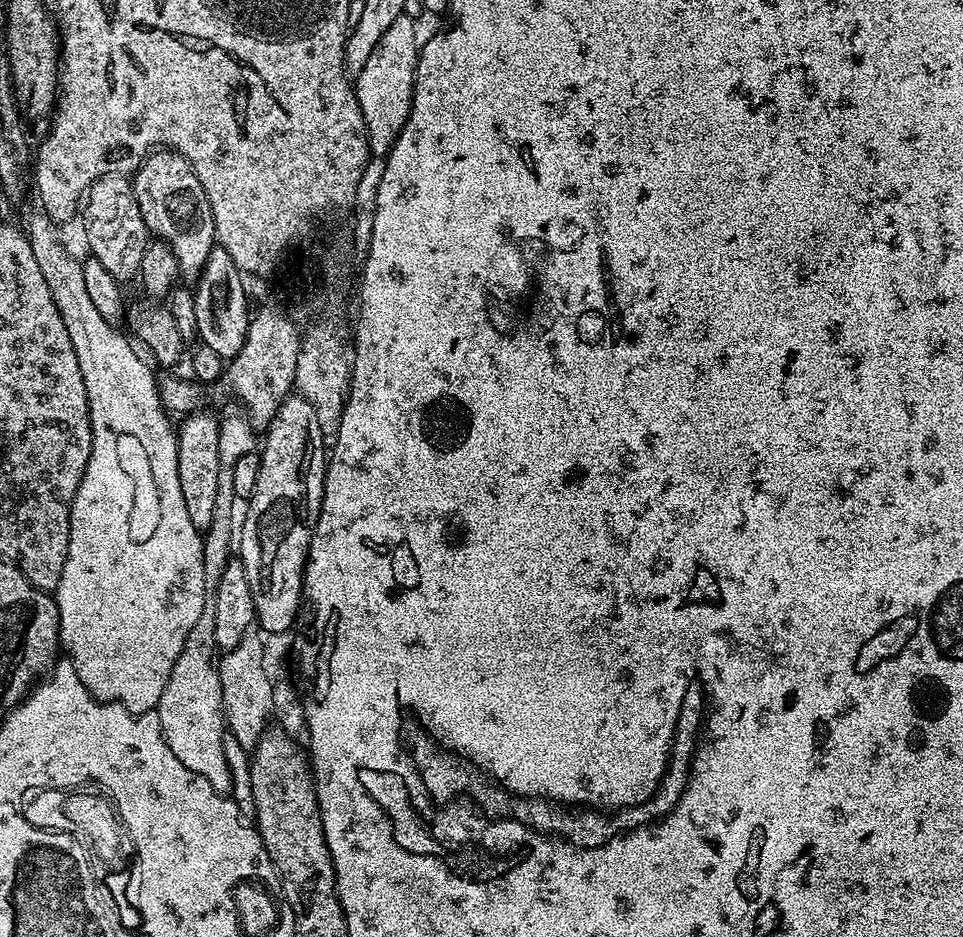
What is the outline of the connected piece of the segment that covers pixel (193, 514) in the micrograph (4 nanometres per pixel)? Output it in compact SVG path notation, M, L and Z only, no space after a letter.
M193 411L185 415L178 424L176 449L178 450L178 482L182 482L182 498L186 498L186 511L190 514L190 522L201 530L207 530L214 518L214 497L217 496L217 481L219 470L219 428L220 421L208 412Z

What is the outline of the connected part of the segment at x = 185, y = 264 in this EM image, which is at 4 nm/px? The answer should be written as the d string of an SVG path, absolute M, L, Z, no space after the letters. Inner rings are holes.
M153 150L148 153L143 164L136 169L131 177L132 193L138 202L138 210L142 210L142 222L146 222L149 233L155 239L164 240L174 250L178 258L180 276L189 282L199 280L206 266L206 258L210 258L210 250L217 247L214 214L210 210L210 202L206 198L206 190L202 190L202 182L194 174L190 162L184 156L179 156L175 150Z

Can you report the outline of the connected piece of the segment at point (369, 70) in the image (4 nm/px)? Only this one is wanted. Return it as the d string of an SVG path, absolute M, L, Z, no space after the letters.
M401 16L382 34L380 45L374 50L376 62L366 61L362 74L355 77L354 87L364 121L368 127L368 147L373 153L387 154L398 138L412 109L412 91L416 77L418 40L414 36L413 21Z

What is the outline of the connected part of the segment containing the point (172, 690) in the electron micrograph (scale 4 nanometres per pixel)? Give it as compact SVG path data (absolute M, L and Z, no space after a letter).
M206 606L194 622L194 628L190 630L182 646L182 654L178 654L178 662L174 662L174 670L166 682L166 690L162 690L162 698L156 703L154 710L160 719L166 746L174 750L174 758L178 758L178 762L182 762L186 770L202 774L202 778L206 778L206 782L210 782L216 792L228 794L232 788L232 768L228 765L227 754L224 753L226 727L217 663L214 610Z

